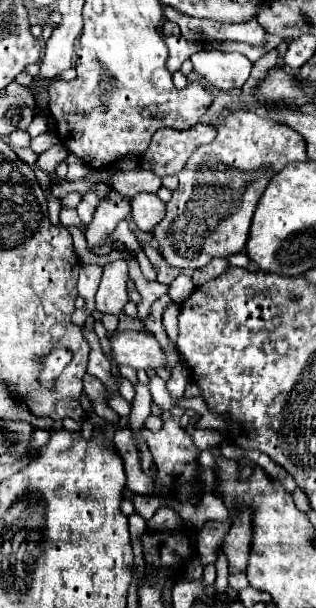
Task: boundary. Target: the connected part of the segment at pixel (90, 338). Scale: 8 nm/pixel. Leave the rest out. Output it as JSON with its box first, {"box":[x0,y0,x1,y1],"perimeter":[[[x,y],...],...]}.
{"box":[82,325,114,389],"perimeter":[[[86,325],[82,327],[82,333],[90,345],[90,363],[88,363],[88,373],[98,377],[106,387],[114,389],[114,379],[110,375],[110,361],[106,359],[104,351],[102,351],[102,345],[100,345],[100,339],[98,335],[94,333],[94,329],[88,329]]]}

